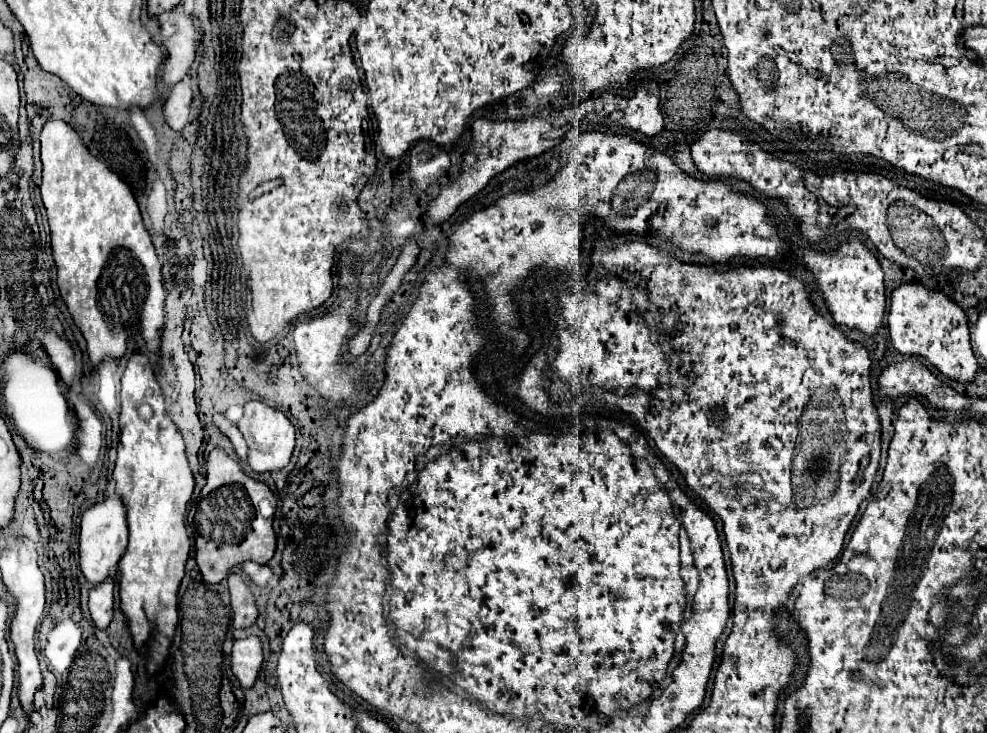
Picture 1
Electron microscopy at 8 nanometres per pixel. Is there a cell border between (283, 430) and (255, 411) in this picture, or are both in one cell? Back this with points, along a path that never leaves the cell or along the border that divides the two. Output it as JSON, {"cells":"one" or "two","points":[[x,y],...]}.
{"cells":"one","points":[[265,428]]}

